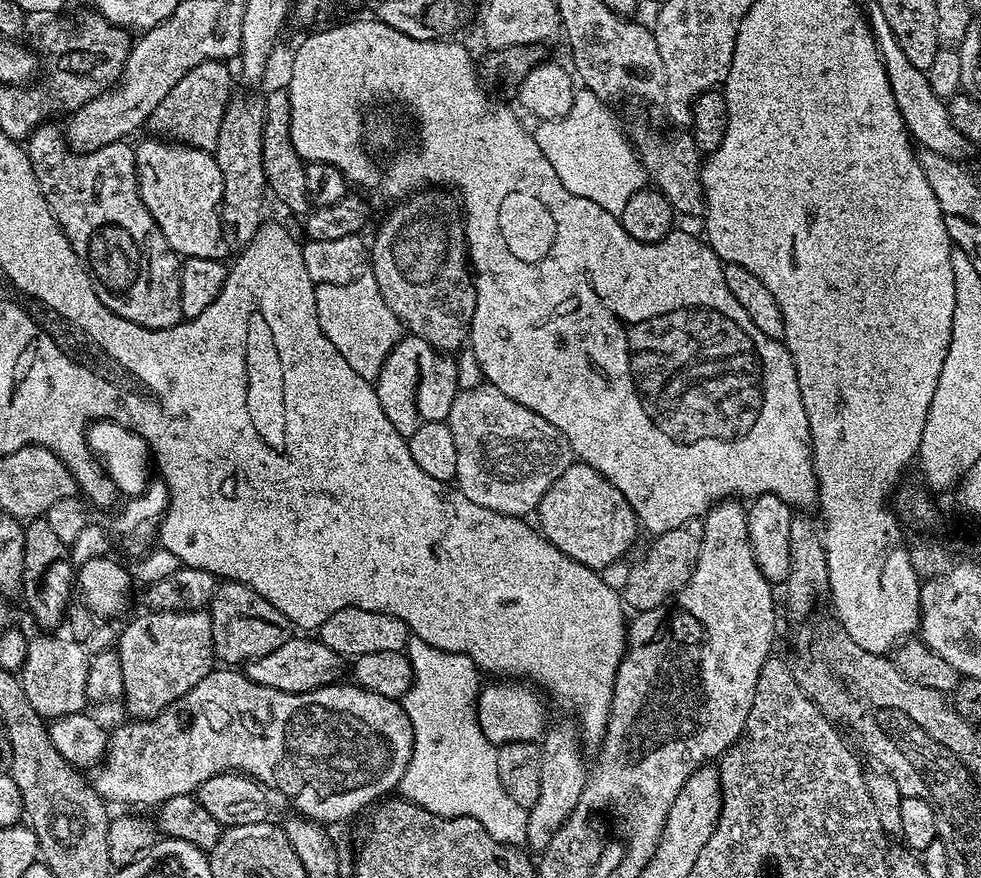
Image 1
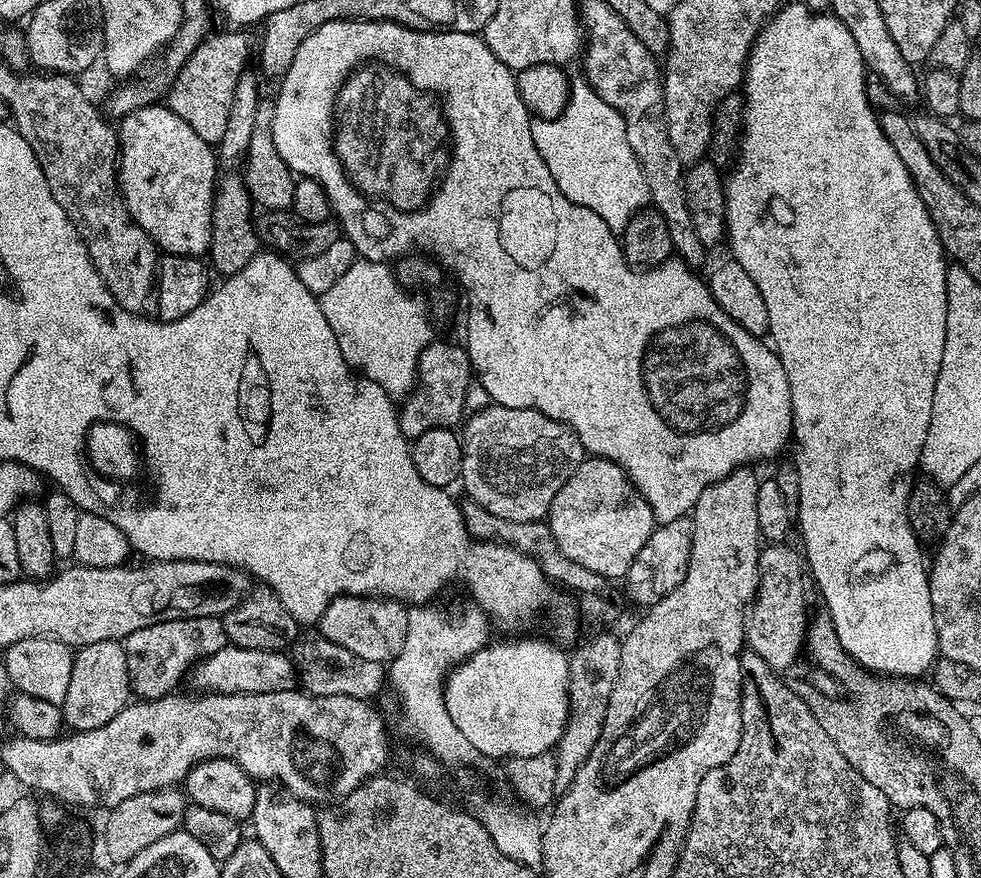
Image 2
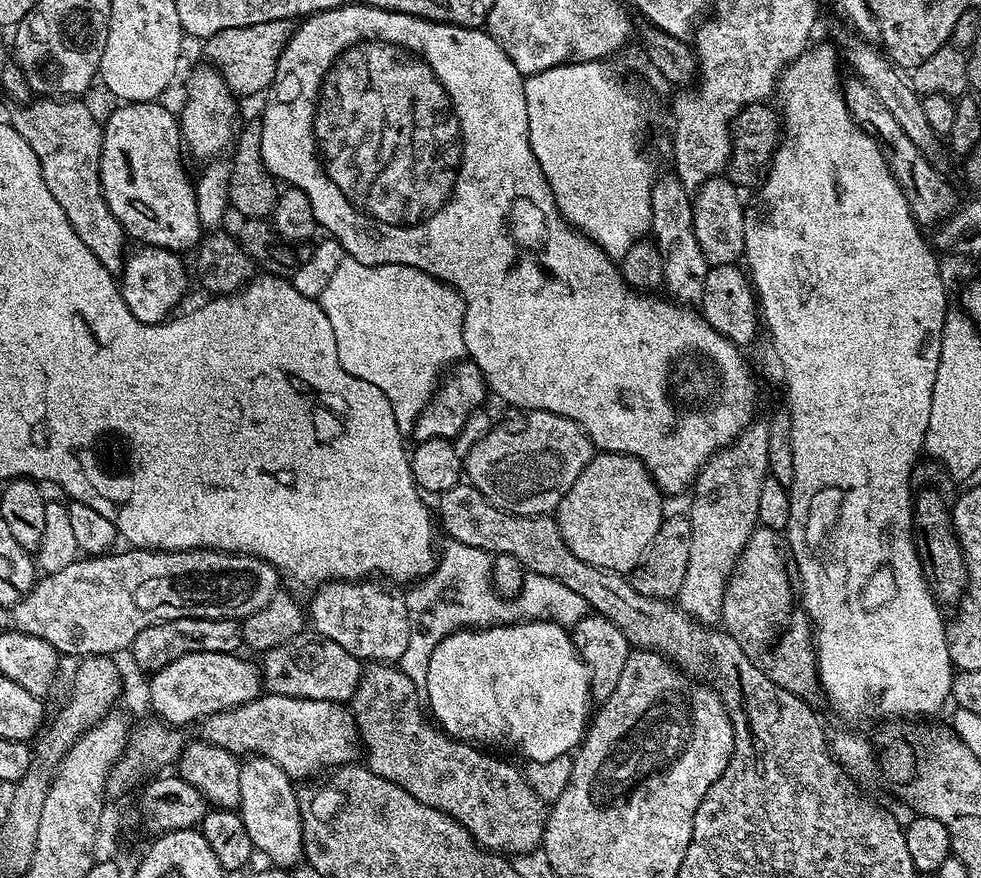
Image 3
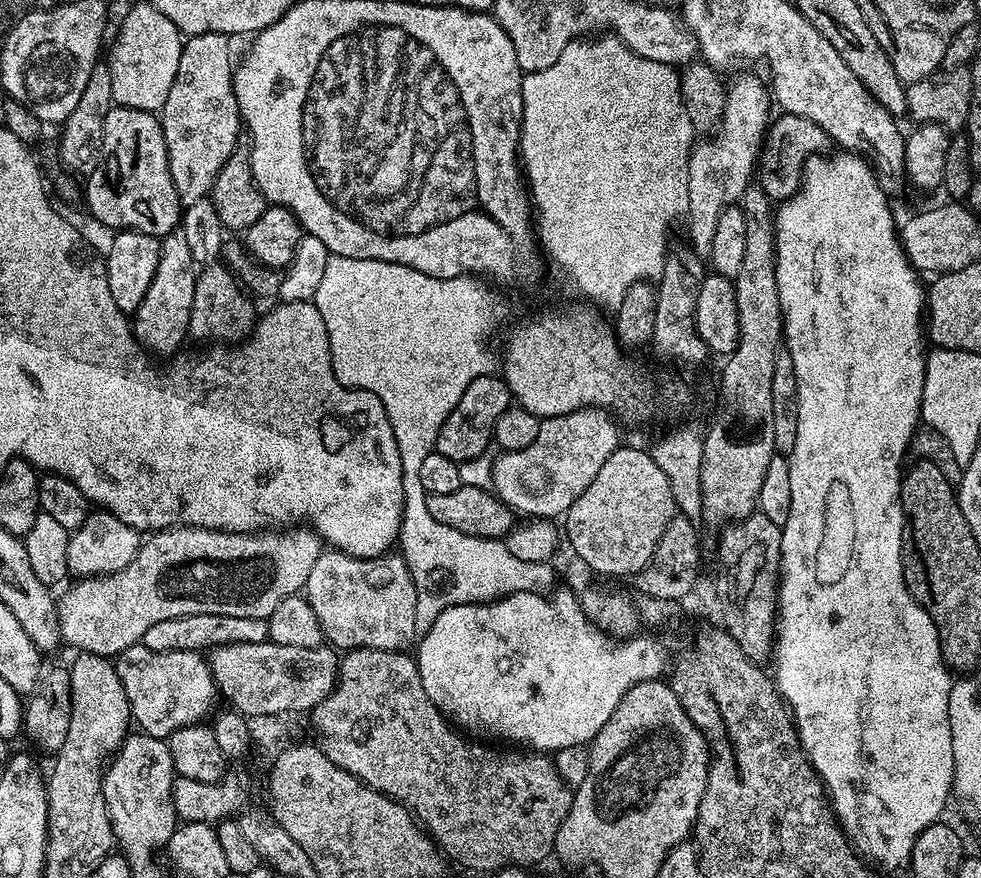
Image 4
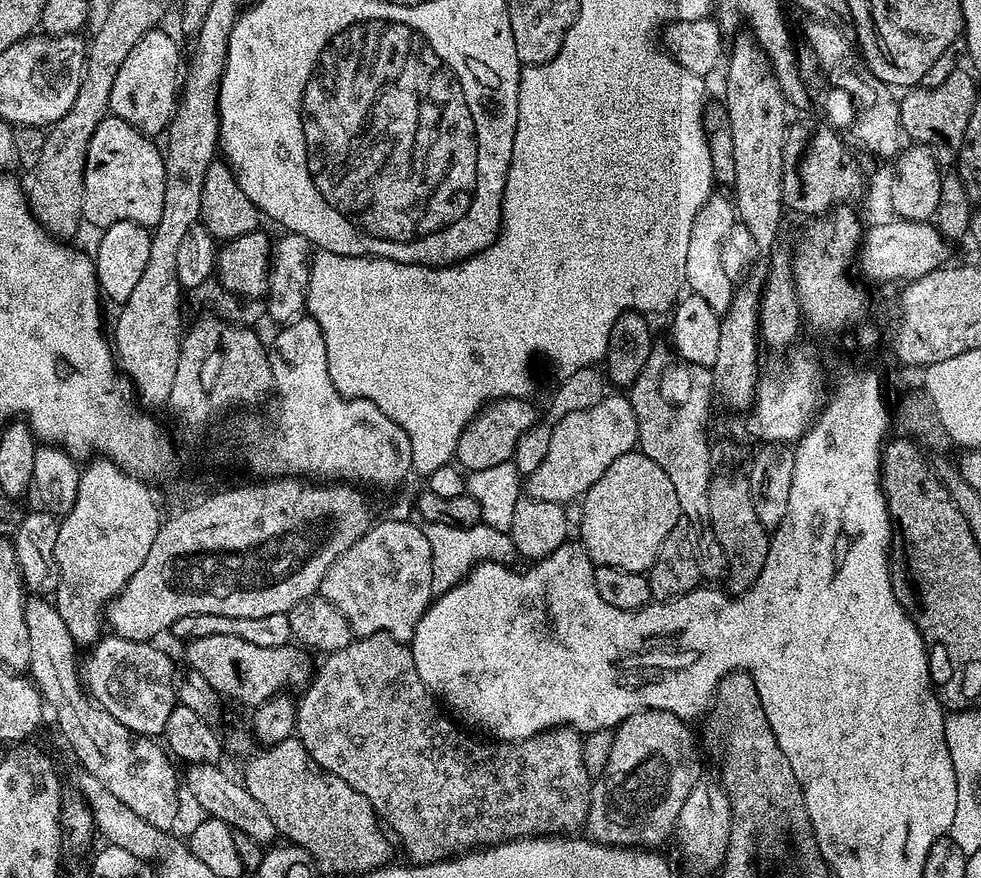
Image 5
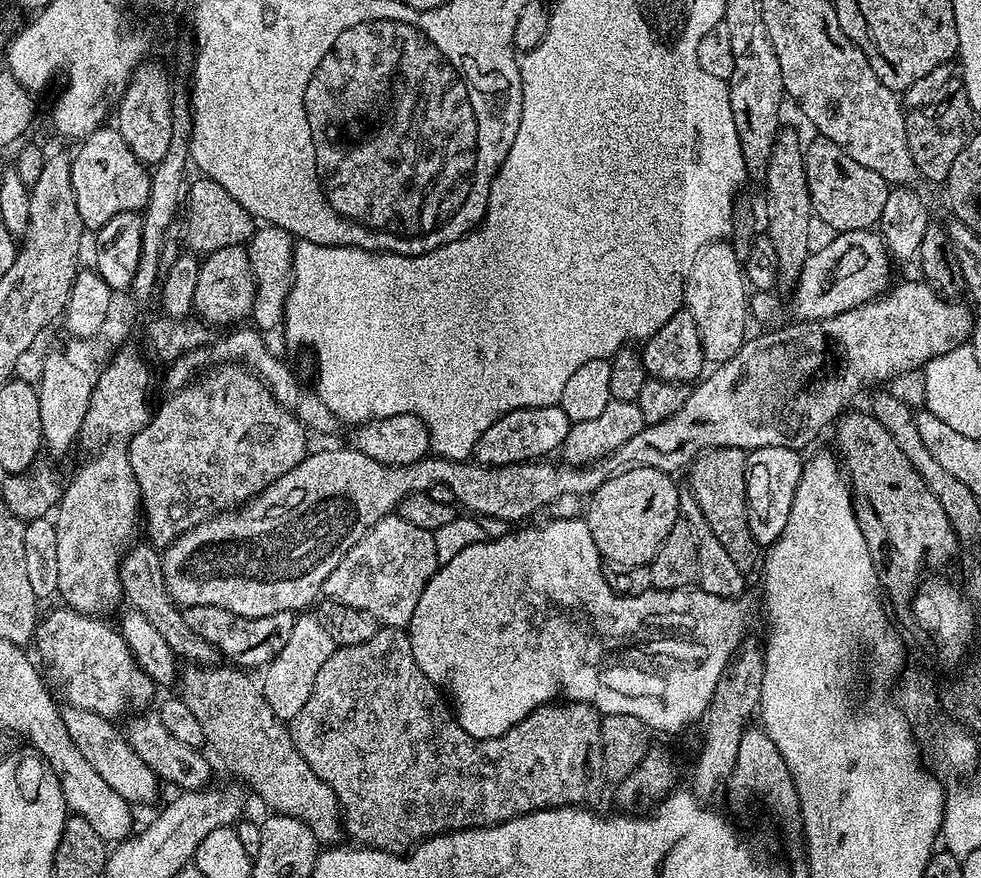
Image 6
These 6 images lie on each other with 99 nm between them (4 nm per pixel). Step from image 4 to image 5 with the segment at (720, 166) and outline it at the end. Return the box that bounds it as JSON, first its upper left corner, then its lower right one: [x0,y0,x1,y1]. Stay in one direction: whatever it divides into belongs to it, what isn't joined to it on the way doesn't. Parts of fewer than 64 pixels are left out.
[686,194,737,314]

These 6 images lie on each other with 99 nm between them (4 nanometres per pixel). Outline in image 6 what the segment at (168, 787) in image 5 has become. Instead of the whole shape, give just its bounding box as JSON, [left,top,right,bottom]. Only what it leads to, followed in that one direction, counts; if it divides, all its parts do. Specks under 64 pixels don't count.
[64,710,162,806]

